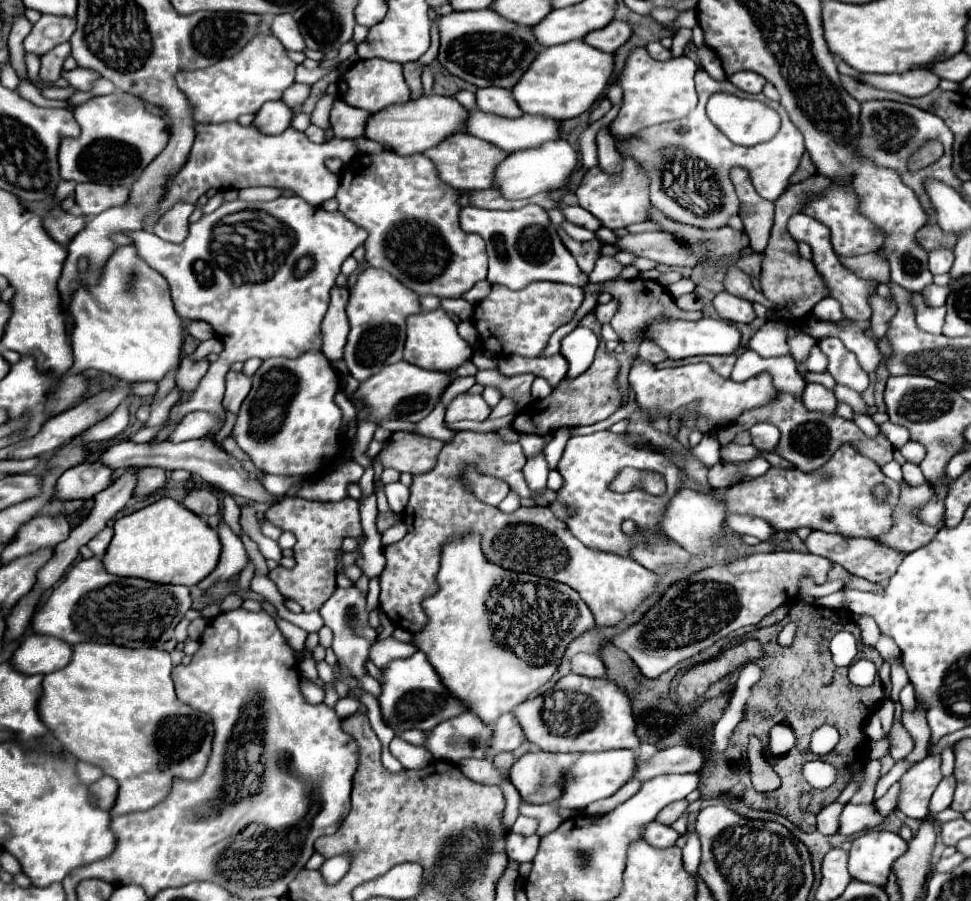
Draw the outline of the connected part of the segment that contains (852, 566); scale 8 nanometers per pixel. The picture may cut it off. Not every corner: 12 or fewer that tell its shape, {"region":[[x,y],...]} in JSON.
{"region":[[811,531],[807,551],[873,583],[905,557],[875,539]]}

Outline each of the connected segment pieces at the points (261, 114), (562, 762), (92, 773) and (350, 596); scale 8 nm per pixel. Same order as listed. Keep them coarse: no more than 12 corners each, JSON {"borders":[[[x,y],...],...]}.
{"borders":[[[283,101],[265,103],[253,127],[265,135],[283,133],[293,111]],[[527,753],[509,777],[525,803],[553,803],[579,753]],[[77,763],[79,783],[91,785],[103,777],[99,767]],[[335,589],[319,609],[333,651],[353,677],[365,673],[377,631],[365,597]]]}

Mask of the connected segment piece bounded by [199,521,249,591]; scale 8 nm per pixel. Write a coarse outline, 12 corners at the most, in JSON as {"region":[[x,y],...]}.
{"region":[[225,521],[217,533],[221,557],[199,583],[203,591],[227,581],[249,561],[241,539]]}

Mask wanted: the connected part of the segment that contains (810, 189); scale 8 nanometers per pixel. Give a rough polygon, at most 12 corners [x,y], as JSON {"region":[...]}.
{"region":[[813,175],[775,201],[761,291],[793,321],[827,297],[813,261],[797,253],[787,219],[805,193],[829,187]]}

